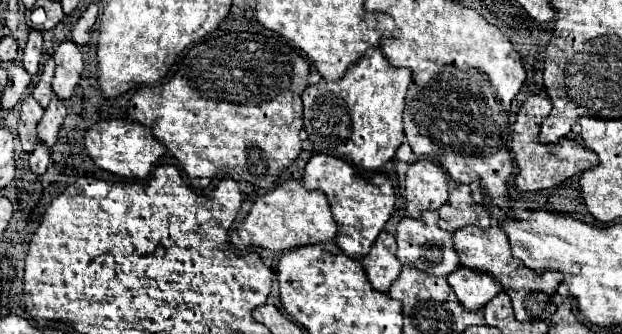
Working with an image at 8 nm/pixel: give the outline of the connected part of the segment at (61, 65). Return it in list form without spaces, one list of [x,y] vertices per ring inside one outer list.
[[[66,39],[58,45],[54,59],[56,59],[56,73],[54,73],[52,89],[60,99],[70,99],[84,67],[80,47],[74,41]]]

